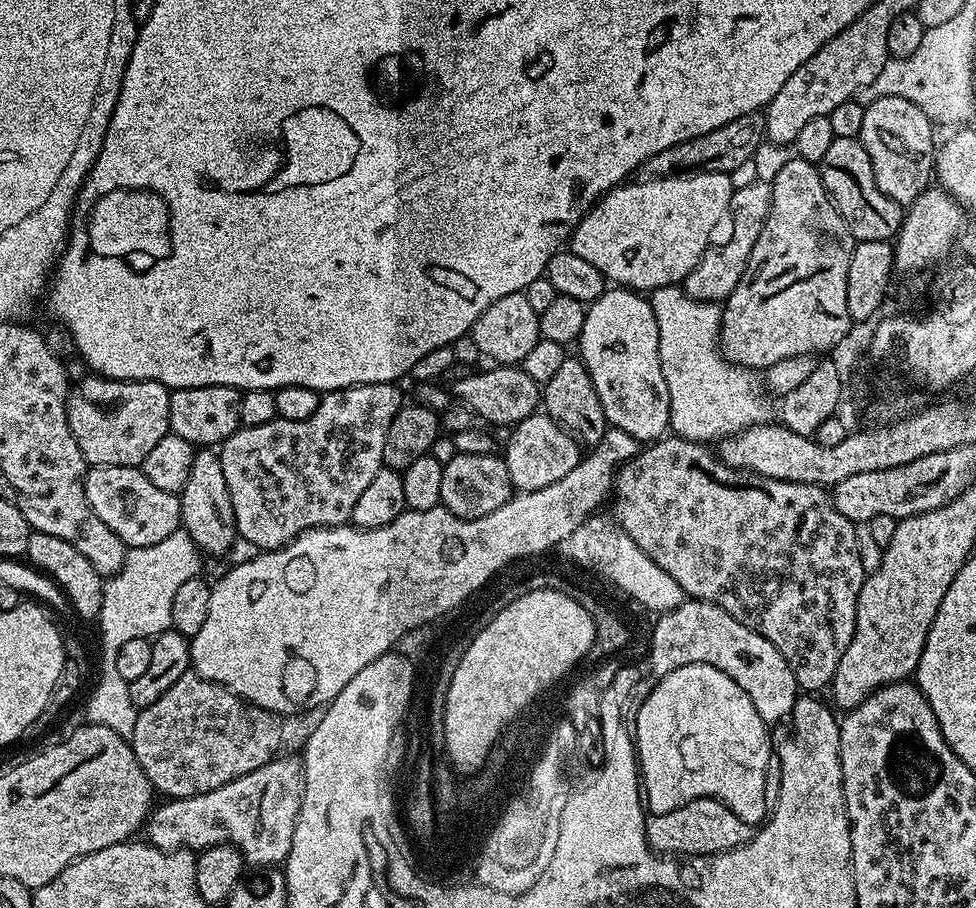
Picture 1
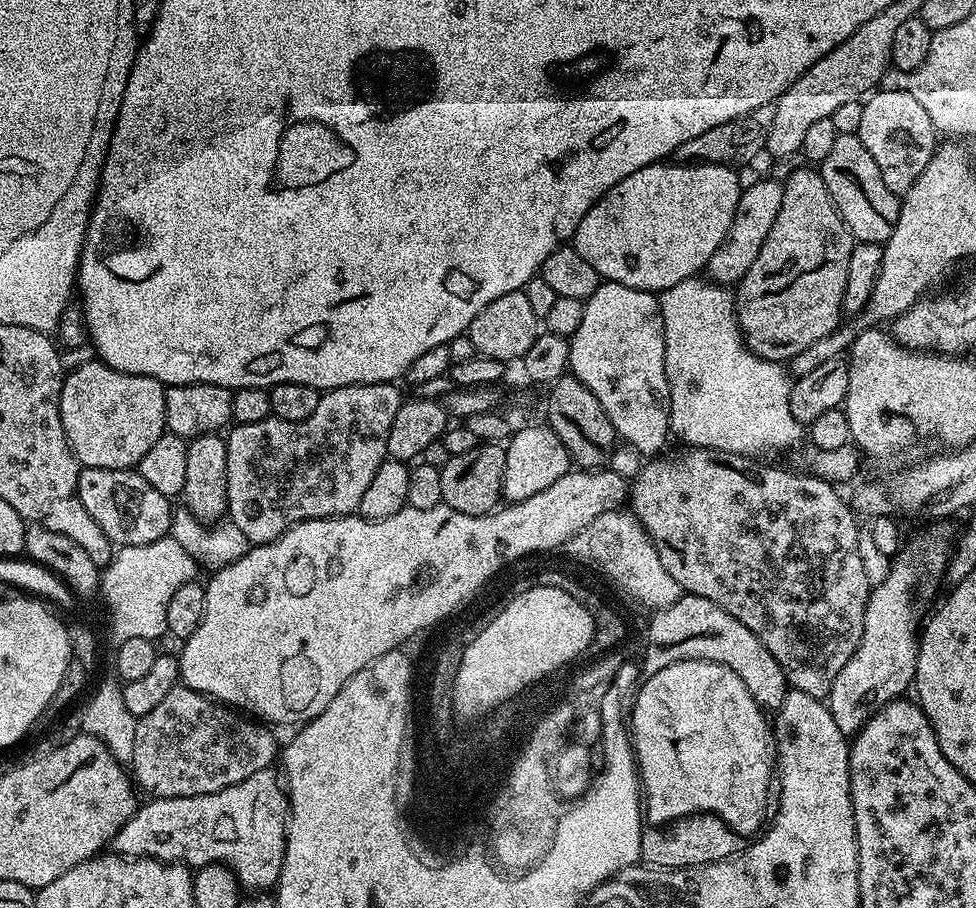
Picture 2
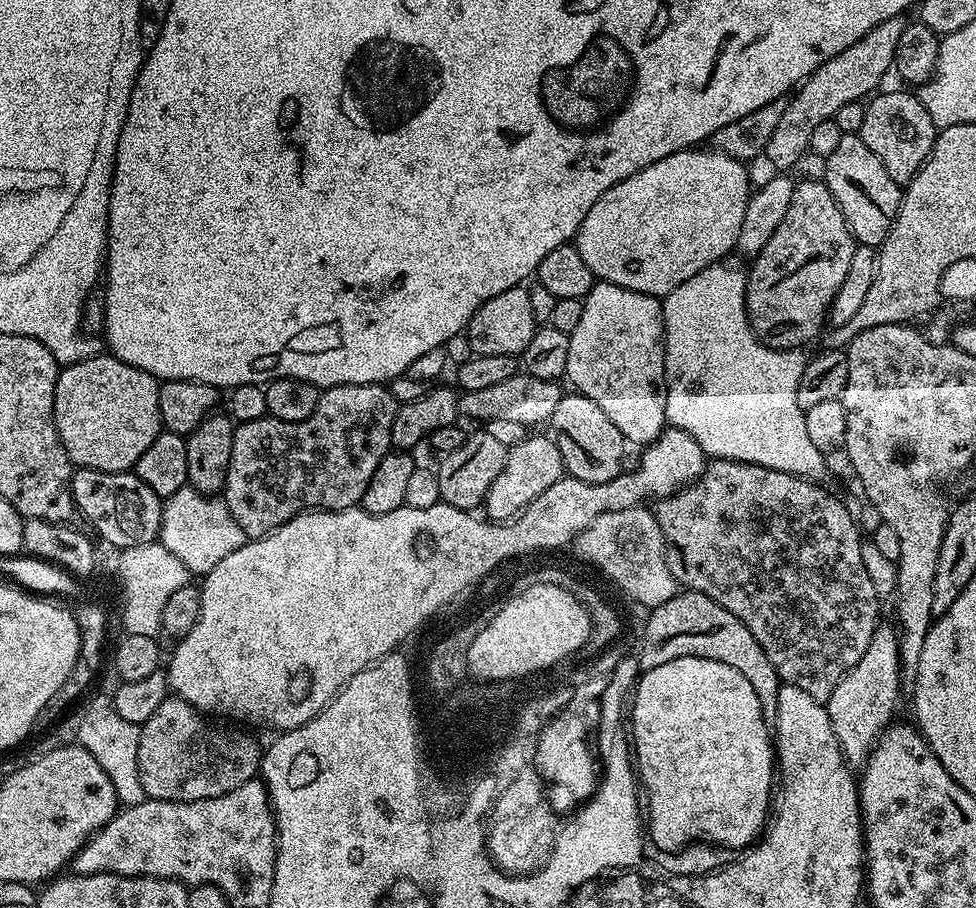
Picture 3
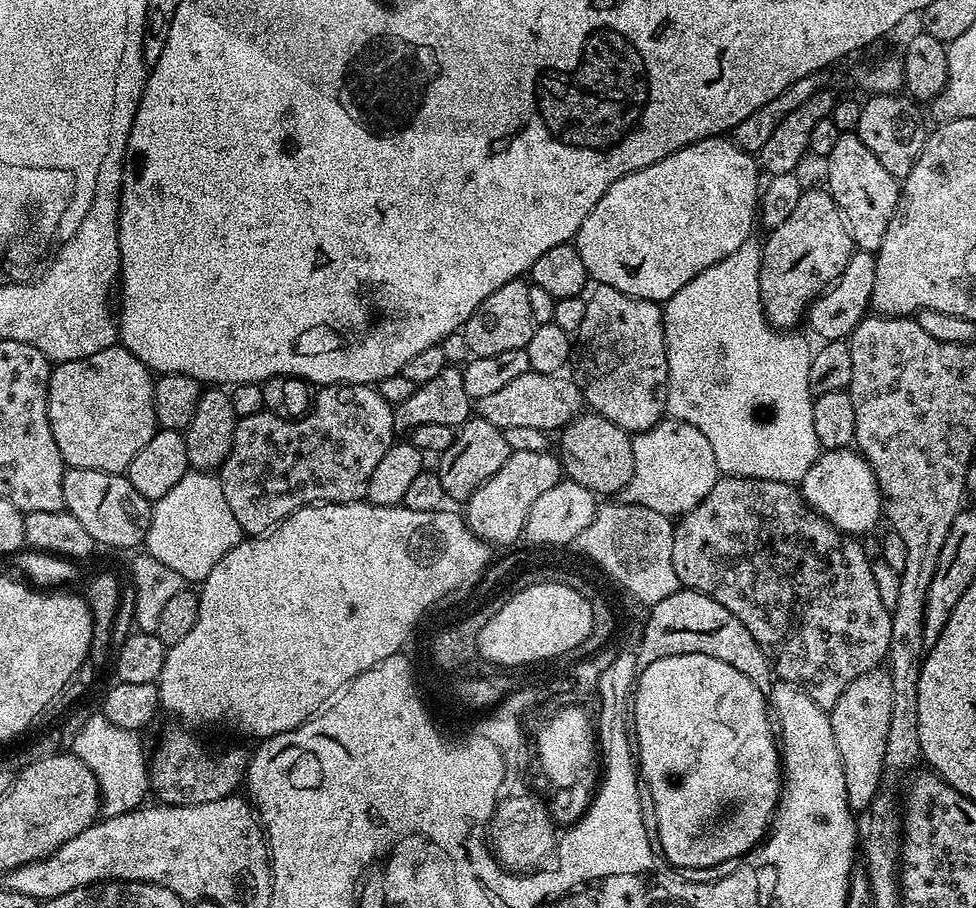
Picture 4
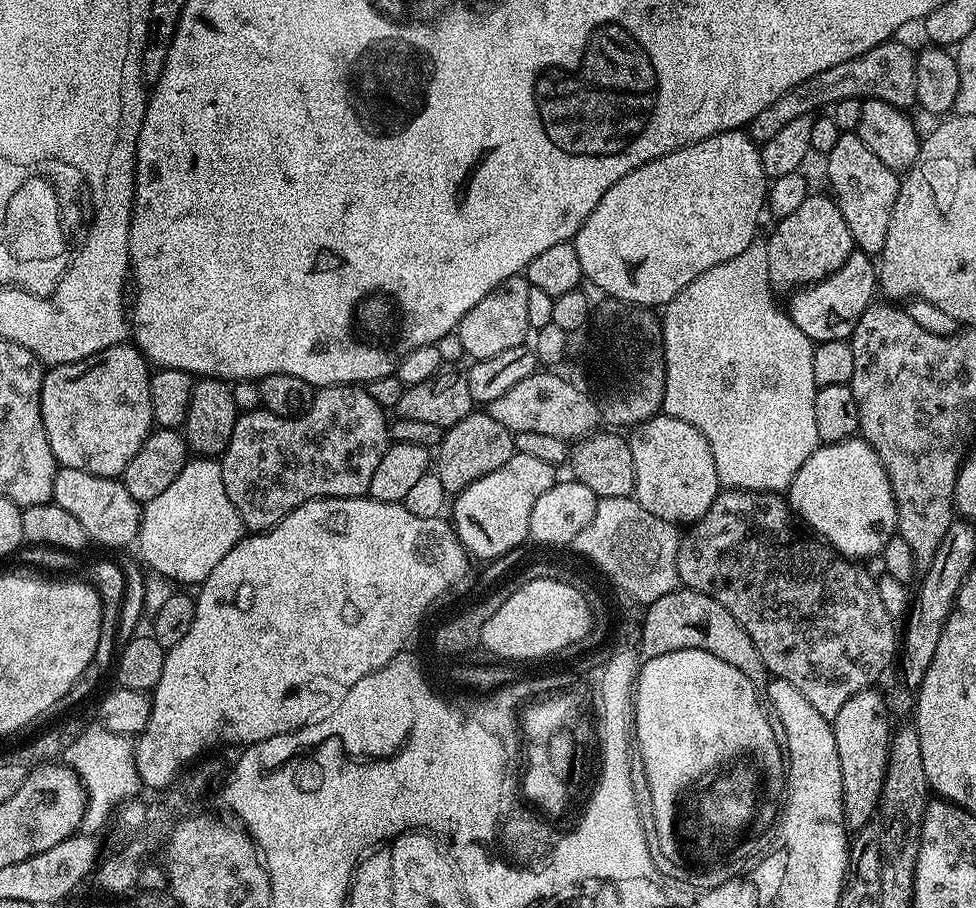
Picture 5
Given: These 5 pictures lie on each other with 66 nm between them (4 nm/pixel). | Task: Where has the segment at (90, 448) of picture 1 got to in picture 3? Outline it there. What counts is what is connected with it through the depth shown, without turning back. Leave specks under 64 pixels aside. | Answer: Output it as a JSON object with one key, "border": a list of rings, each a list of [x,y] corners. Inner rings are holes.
{"border":[[[97,354],[61,367],[54,390],[58,438],[76,468],[103,472],[135,469],[146,446],[162,431],[156,377],[111,354]]]}

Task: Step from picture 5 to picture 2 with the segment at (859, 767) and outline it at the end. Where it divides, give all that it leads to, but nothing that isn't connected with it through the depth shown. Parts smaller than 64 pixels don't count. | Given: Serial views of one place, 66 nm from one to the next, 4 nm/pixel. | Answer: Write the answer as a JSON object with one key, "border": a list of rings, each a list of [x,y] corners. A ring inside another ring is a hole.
{"border":[[[943,523],[933,524],[936,525],[914,537],[909,544],[907,541],[903,551],[892,560],[890,574],[869,591],[866,622],[858,650],[854,650],[850,662],[842,666],[838,678],[834,678],[834,686],[830,686],[826,703],[838,730],[846,737],[855,736],[880,707],[903,697],[907,693],[904,691],[913,687],[918,647],[916,591],[923,586],[927,576],[945,575],[948,557],[954,551],[954,536],[940,525]]]}

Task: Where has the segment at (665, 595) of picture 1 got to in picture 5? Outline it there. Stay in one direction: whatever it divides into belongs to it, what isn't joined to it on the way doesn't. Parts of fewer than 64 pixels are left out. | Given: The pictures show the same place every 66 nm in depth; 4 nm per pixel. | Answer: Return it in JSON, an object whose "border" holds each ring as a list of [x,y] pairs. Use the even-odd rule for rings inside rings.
{"border":[[[635,498],[597,499],[594,518],[584,527],[579,547],[590,558],[599,560],[620,583],[630,586],[641,599],[652,599],[661,593],[675,592],[681,587],[678,574],[678,550],[682,539],[677,525],[654,518]]]}

